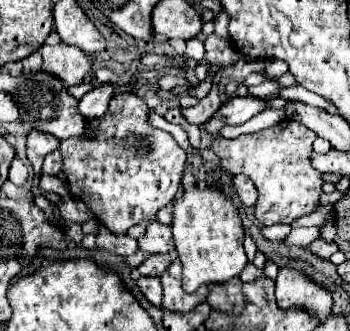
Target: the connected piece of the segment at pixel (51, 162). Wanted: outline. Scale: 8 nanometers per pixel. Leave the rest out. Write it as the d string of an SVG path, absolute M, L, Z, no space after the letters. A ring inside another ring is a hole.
M57 149L57 151L53 151L53 153L49 153L49 155L45 157L41 171L47 173L47 175L57 175L61 169L63 169L63 159L61 159L61 153L59 153L59 149Z

